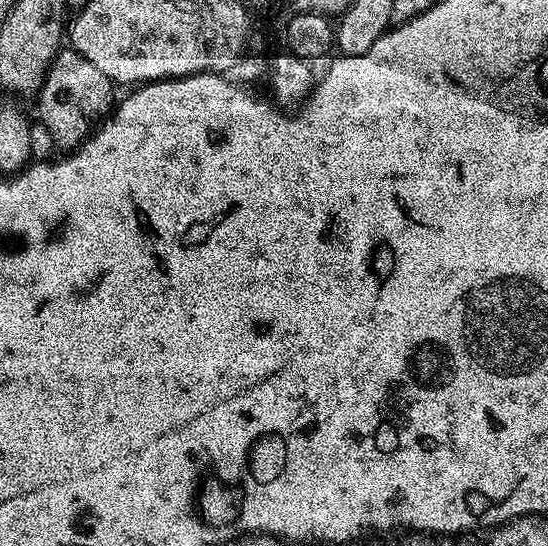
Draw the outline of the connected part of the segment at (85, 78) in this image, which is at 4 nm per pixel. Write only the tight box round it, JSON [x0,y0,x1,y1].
[38,49,114,149]

